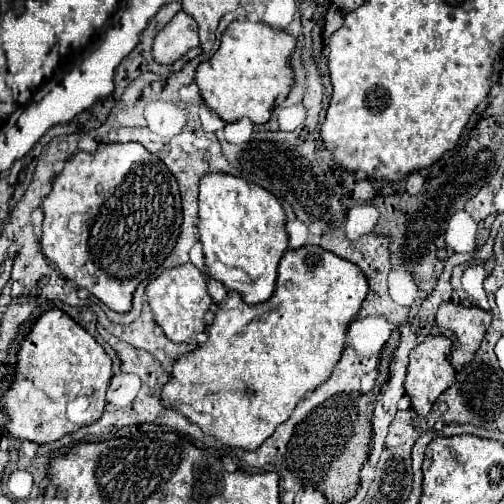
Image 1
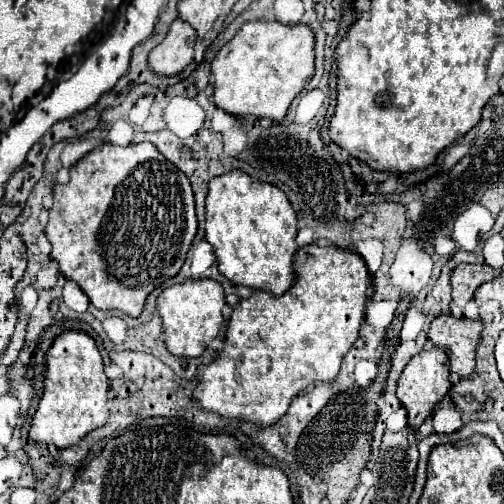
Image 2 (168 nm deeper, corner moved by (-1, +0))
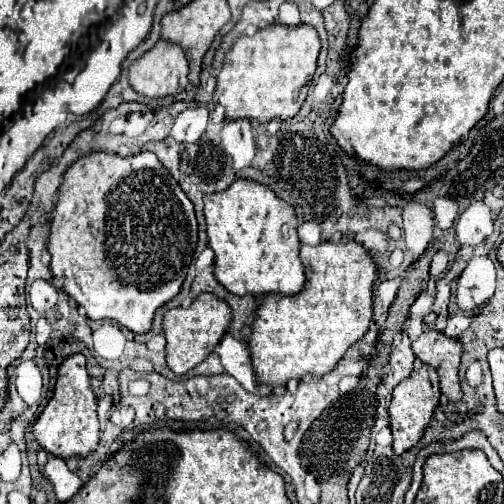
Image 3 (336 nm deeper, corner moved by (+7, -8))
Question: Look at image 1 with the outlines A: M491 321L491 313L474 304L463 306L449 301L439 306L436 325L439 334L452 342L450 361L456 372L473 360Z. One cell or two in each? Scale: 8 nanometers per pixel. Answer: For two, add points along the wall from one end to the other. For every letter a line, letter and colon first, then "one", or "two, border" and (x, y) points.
A: one

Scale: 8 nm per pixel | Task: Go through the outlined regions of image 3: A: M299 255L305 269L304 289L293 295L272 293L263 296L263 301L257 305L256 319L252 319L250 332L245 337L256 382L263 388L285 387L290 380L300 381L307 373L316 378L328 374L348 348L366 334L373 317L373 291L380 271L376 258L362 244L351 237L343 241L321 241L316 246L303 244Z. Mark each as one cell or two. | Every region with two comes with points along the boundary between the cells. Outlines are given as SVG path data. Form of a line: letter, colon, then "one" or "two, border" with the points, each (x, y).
A: one

